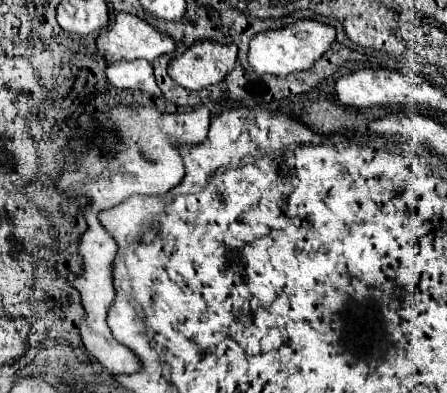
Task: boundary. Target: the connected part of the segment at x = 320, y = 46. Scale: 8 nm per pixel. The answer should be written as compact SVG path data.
M300 20L294 26L282 30L268 30L260 32L252 38L248 50L248 62L258 76L288 76L292 72L302 72L312 68L332 46L336 40L336 30L332 26L314 22L314 20Z

